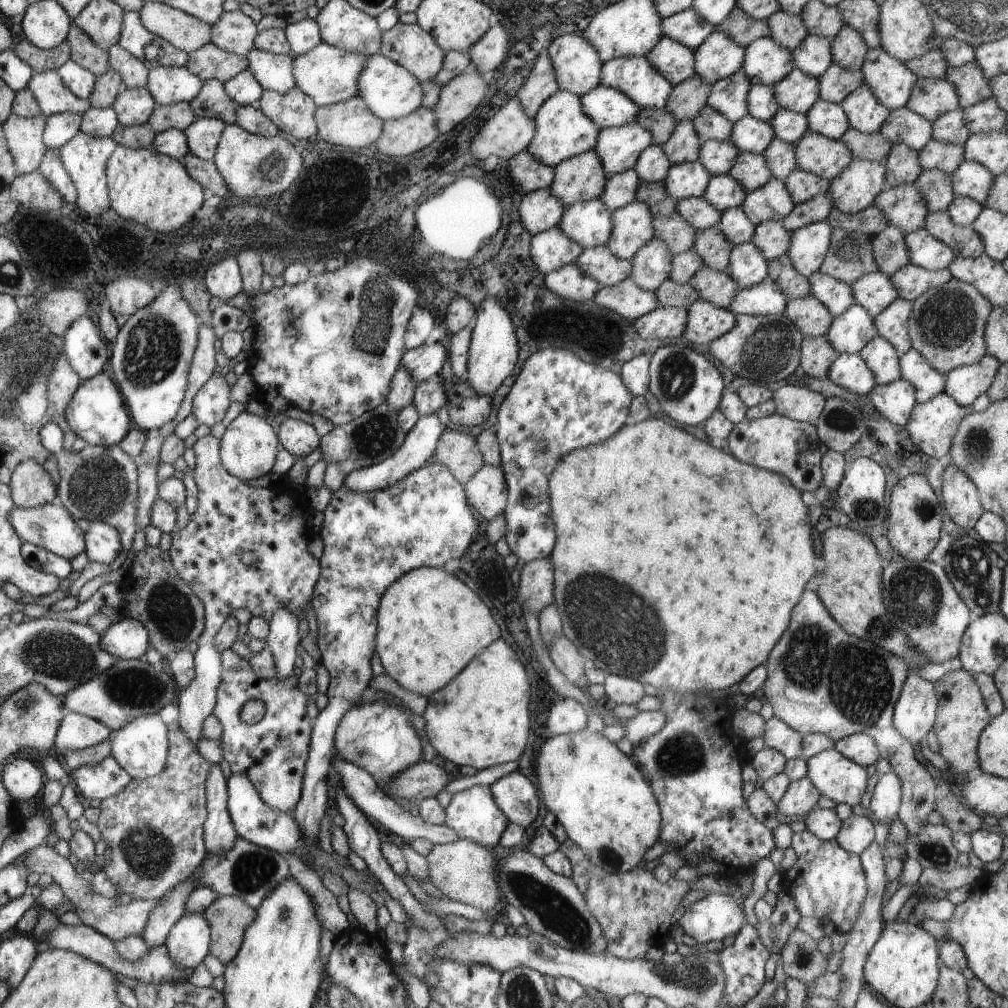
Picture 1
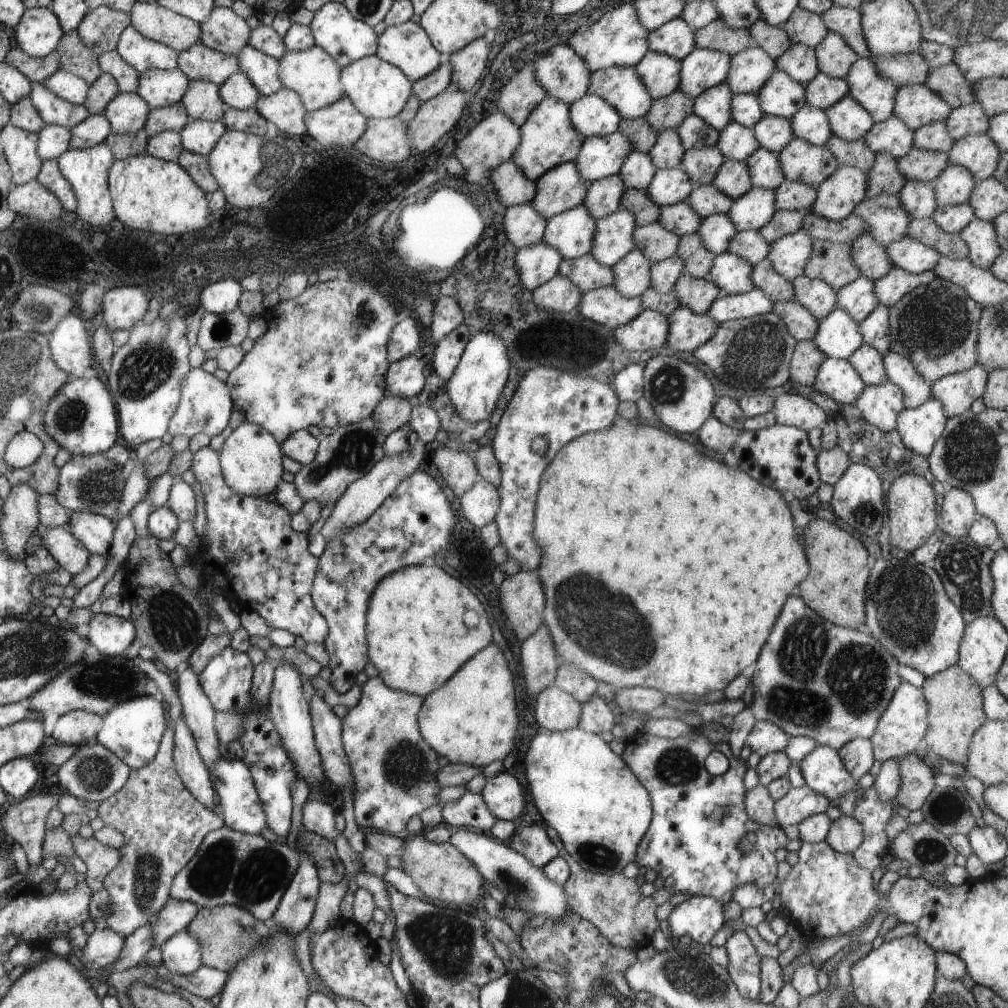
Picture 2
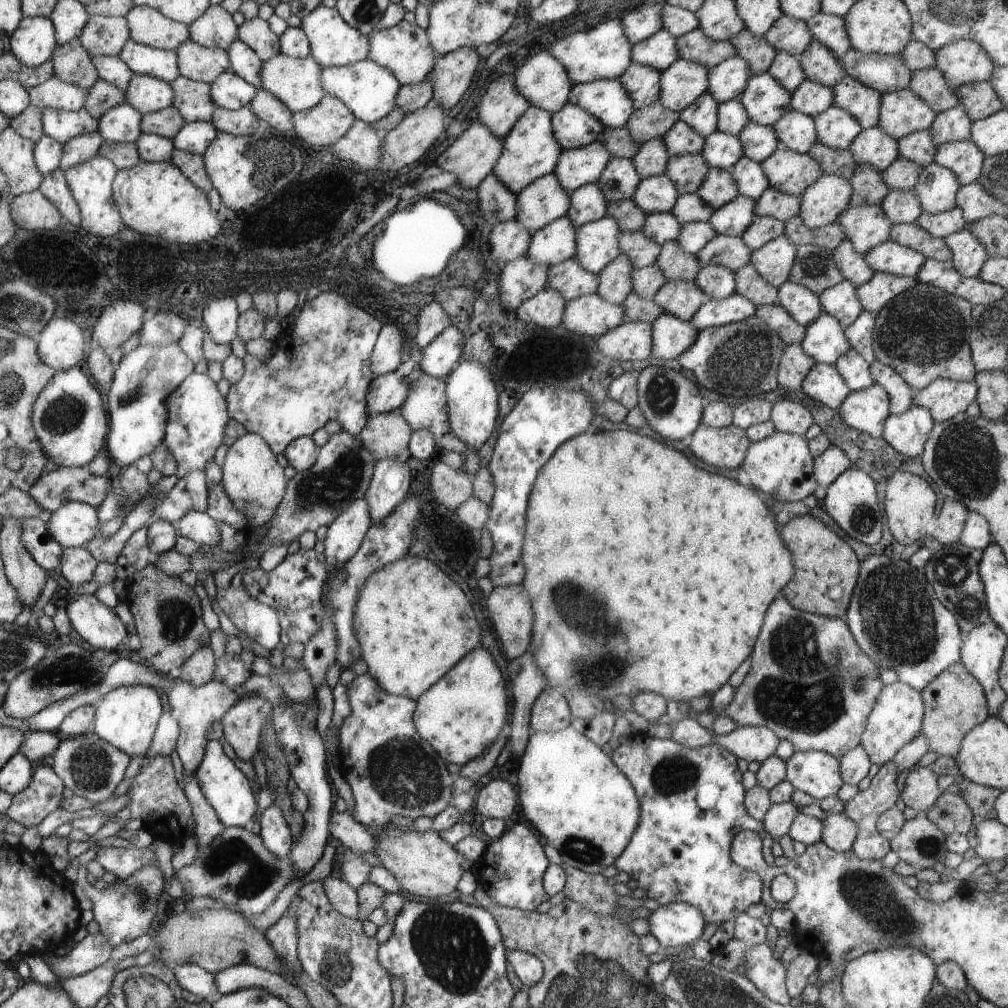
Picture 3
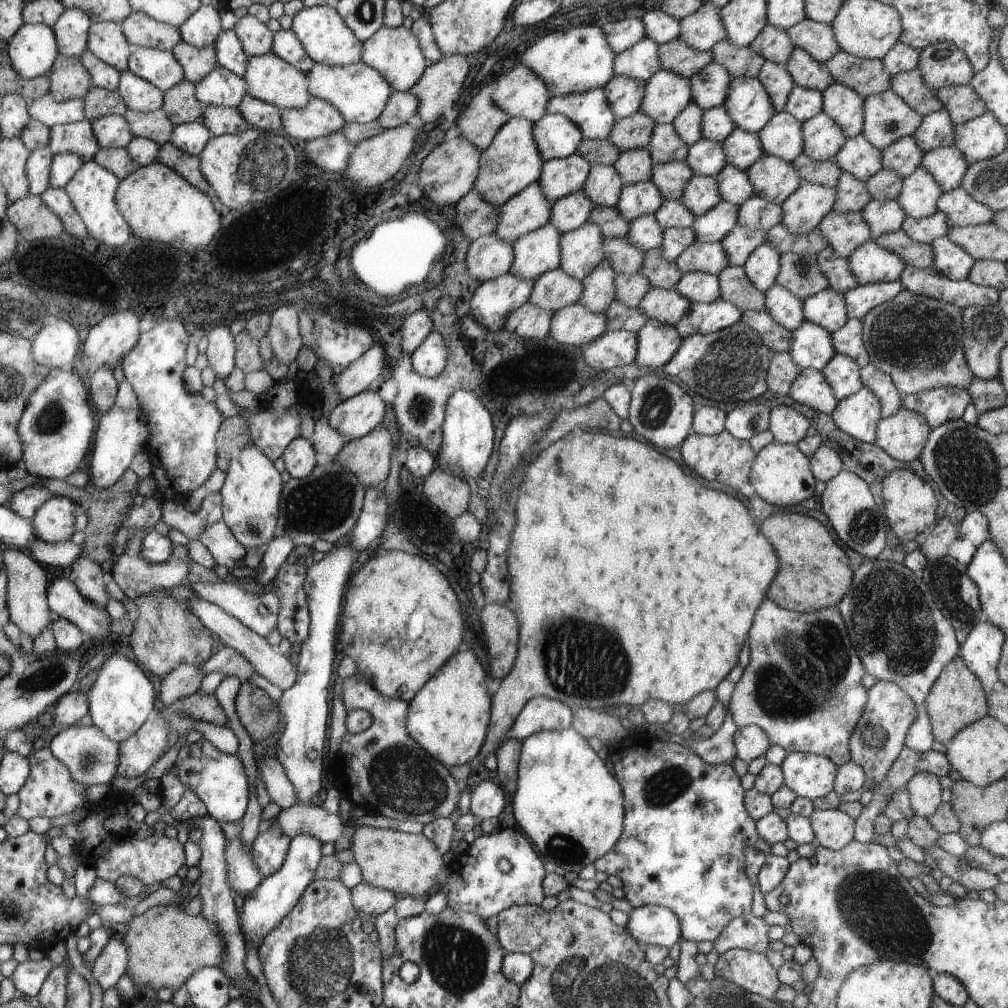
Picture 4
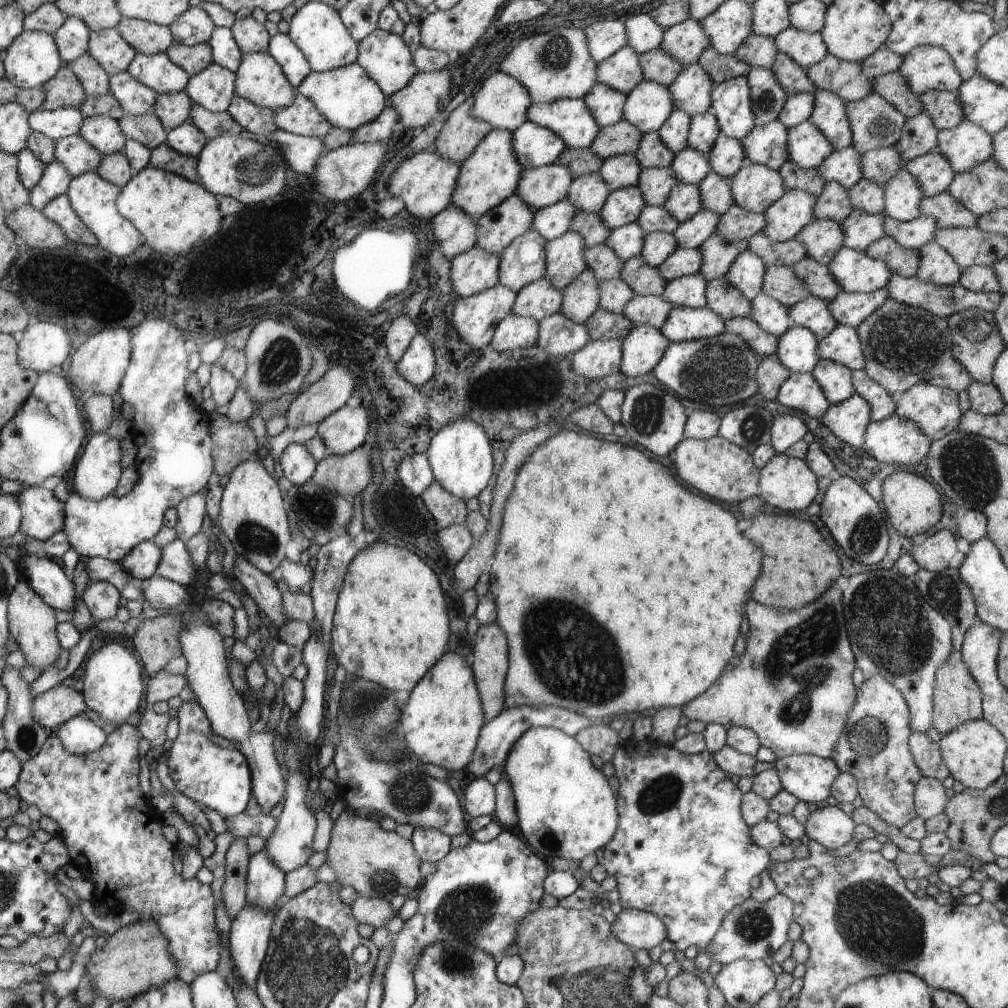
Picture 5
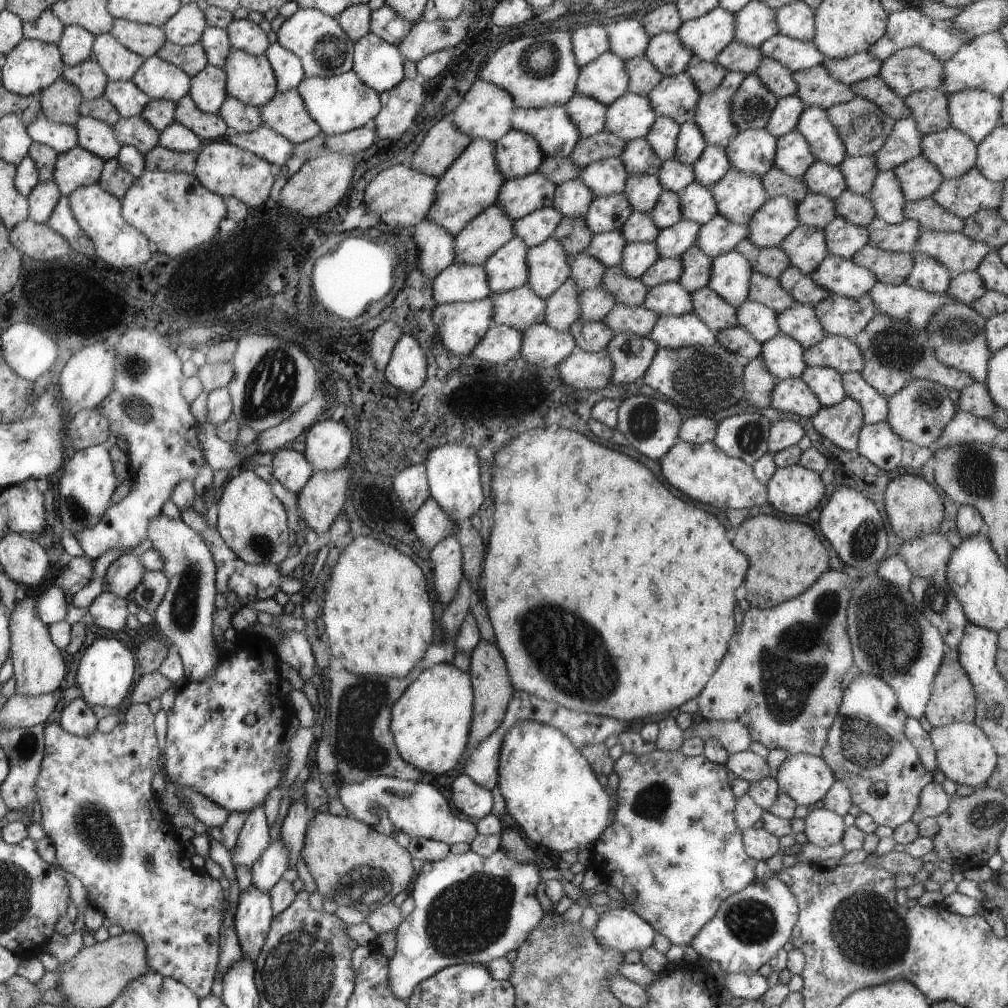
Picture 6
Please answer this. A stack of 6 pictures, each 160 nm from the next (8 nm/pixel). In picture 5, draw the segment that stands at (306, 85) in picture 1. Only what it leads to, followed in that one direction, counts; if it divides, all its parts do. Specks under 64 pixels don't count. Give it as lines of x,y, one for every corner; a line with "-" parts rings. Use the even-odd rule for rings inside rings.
248,53
235,73
236,95
272,111
294,102
297,91
284,76
280,64
267,53

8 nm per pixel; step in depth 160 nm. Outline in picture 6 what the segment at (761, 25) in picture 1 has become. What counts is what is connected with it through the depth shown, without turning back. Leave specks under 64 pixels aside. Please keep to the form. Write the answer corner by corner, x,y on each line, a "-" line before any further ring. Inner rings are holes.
646,56
626,61
626,74
628,74
626,91
642,96
650,94
664,78
664,74
660,74
660,70

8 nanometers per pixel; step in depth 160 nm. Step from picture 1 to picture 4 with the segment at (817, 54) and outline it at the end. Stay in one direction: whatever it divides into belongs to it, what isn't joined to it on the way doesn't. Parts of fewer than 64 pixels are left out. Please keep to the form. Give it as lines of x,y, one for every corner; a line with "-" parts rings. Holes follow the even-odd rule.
766,61
757,78
762,82
764,90
768,92
768,96
770,96
770,100
772,100
774,108
778,108
778,111
782,111
790,92
795,86
790,72
786,70
786,66

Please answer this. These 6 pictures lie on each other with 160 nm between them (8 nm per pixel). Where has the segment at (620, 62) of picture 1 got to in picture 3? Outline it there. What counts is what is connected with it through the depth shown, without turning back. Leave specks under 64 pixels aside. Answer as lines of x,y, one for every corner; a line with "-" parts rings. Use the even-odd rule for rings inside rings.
600,78
574,85
570,99
570,103
596,114
606,129
626,127
635,111
632,98
618,78

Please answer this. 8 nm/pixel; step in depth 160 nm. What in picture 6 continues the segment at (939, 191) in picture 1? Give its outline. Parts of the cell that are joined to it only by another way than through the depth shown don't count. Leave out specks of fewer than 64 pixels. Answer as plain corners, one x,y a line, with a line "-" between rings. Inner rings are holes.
840,216
826,226
824,236
826,236
828,252
845,260
854,258
858,250
870,245
870,234
868,234
867,227
856,226

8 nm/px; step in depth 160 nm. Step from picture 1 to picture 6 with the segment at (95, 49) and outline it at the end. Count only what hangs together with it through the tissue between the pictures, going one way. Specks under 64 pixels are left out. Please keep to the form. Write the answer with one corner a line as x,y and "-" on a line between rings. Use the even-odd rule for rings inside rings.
64,76
59,77
54,85
48,86
41,93
40,99
41,113
52,122
75,126
80,121
84,98
80,90

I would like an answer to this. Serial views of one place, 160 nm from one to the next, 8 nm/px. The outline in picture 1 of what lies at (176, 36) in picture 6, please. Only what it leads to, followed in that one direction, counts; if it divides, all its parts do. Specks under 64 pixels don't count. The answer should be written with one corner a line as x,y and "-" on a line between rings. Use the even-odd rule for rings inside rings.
226,11
213,24
211,43
235,55
246,56
255,48
255,38
259,28
256,23
242,11

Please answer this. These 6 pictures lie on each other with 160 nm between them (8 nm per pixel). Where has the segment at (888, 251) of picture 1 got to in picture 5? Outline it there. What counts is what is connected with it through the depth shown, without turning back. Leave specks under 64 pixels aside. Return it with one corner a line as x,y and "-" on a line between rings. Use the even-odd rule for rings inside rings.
806,256
793,268
798,280
806,284
811,296
832,301
843,291
842,286
839,286
838,282
830,275
828,266
819,264
812,256

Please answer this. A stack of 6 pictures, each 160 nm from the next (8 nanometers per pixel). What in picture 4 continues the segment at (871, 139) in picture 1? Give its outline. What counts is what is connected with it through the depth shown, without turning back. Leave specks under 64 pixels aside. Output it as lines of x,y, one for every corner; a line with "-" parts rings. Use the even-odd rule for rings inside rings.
800,154
792,164
799,169
802,181
822,184
823,186
830,186
830,188
836,187
840,176
843,174
842,168
834,162
834,158
815,162
812,158
808,158
806,154

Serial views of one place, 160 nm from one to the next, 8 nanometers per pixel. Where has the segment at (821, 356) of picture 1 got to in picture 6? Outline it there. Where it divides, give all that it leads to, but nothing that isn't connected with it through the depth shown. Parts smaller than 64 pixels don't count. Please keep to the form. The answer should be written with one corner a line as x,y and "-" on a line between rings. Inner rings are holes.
761,357
746,362
743,372
744,399
756,408
770,407
772,390
780,380
770,374

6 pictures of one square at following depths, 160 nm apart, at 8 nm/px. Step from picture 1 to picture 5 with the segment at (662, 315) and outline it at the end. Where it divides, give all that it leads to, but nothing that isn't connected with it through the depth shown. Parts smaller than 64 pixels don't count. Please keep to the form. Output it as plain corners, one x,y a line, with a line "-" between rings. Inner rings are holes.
622,339
594,340
570,356
571,366
580,376
589,380
599,380
621,371
624,352

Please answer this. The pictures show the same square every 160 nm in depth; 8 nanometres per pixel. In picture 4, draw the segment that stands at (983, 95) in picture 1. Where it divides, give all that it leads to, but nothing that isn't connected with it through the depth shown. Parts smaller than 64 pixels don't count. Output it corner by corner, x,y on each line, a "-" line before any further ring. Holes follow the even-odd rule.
914,69
892,77
890,91
896,92
912,110
922,117
944,108
938,100
937,91
924,84
922,72

